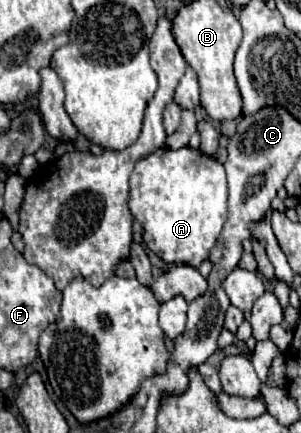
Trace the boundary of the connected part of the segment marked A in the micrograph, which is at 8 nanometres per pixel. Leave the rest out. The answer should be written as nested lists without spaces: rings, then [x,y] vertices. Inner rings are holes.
[[[166,146],[158,148],[146,158],[140,158],[130,174],[130,212],[134,214],[134,220],[140,222],[144,228],[146,246],[168,264],[186,262],[198,268],[200,262],[208,260],[208,254],[226,222],[226,202],[228,186],[224,166],[216,158],[202,154],[198,148],[192,146],[184,146],[178,150]]]

